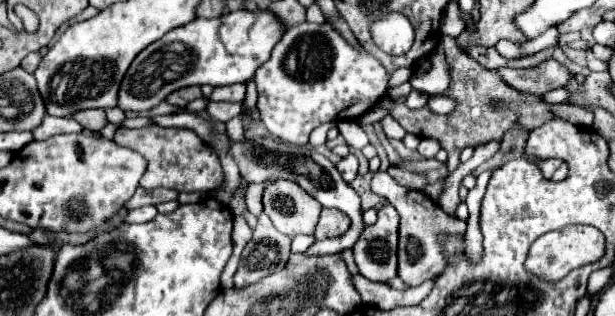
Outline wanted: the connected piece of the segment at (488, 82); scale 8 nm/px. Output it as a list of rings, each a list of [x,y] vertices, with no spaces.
[[[443,36],[441,46],[445,48],[445,60],[449,66],[451,82],[447,88],[447,96],[455,100],[455,110],[449,114],[435,114],[429,110],[429,106],[423,106],[419,110],[411,110],[401,102],[389,102],[385,108],[389,108],[389,114],[411,134],[419,138],[433,138],[441,142],[441,148],[447,150],[447,170],[459,166],[459,154],[465,146],[477,148],[481,144],[487,144],[489,140],[503,140],[503,136],[519,126],[521,130],[533,130],[541,124],[555,118],[551,112],[549,102],[543,100],[543,96],[533,96],[525,92],[517,92],[515,88],[509,88],[505,80],[501,80],[497,70],[483,68],[479,62],[475,62],[469,54],[461,52],[455,44],[455,38]]]

